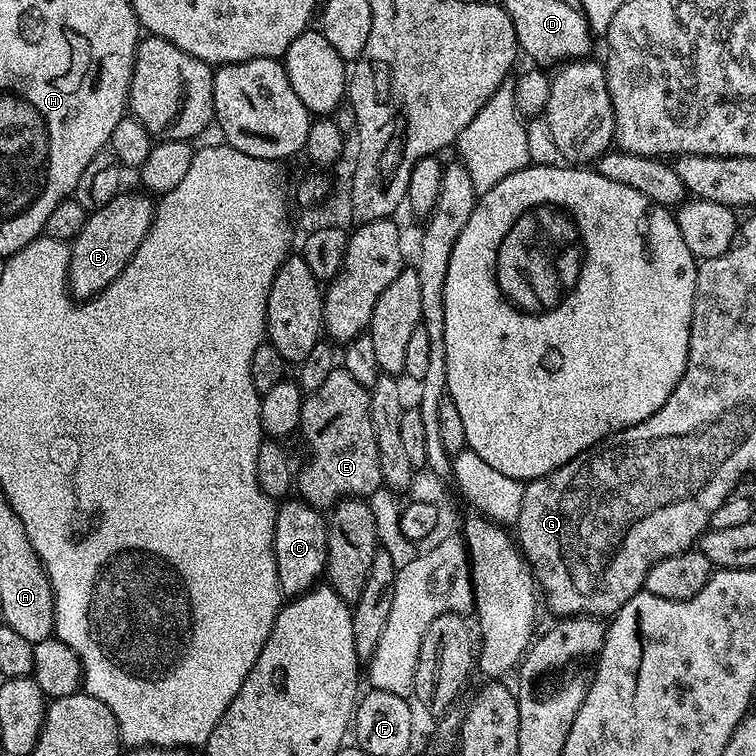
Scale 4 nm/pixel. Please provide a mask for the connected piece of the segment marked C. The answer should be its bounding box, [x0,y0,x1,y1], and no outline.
[274,498,328,598]

